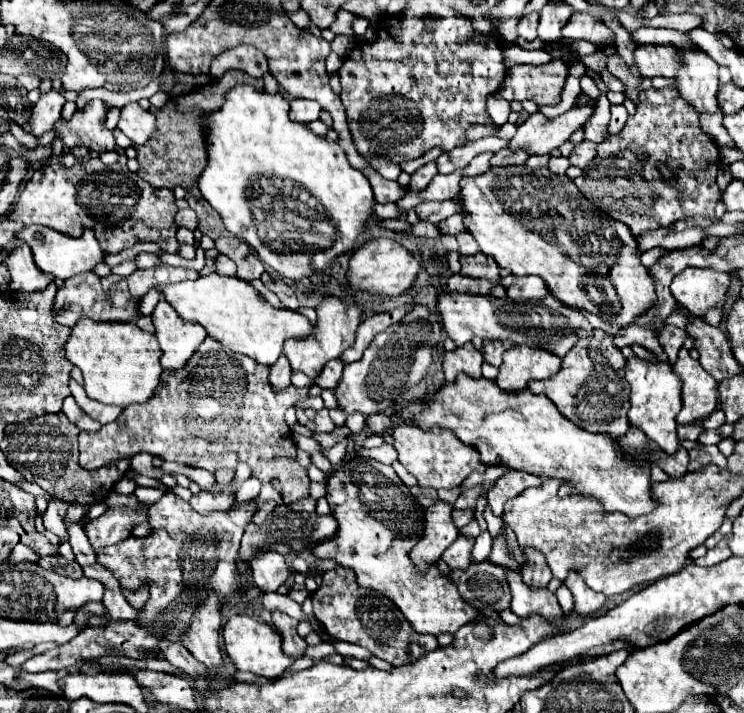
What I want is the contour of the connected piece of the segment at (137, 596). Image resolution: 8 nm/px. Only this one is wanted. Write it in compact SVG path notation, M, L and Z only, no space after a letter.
M144 588L144 590L140 590L140 592L134 592L134 594L130 594L130 592L124 592L124 596L126 596L126 600L130 602L130 606L132 606L132 608L142 608L142 606L144 606L144 602L148 600L148 590Z

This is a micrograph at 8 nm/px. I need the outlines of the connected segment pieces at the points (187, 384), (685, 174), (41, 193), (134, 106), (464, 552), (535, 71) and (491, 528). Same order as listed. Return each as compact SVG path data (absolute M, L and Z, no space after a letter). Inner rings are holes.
M216 346L216 348L210 348L210 350L196 350L196 354L192 356L192 360L188 360L188 364L184 364L184 368L180 368L178 372L168 372L168 370L164 370L162 372L162 382L160 382L160 386L156 388L156 392L154 392L154 396L146 402L146 404L138 404L138 406L132 406L132 408L126 408L122 414L120 414L120 420L116 420L116 422L112 422L112 424L108 424L108 426L102 426L98 432L94 432L94 434L90 434L90 432L80 432L80 436L78 436L78 442L80 442L80 464L84 466L84 468L88 468L88 470L96 470L96 468L102 468L104 464L108 464L108 462L112 462L112 460L122 460L122 458L132 458L134 454L138 454L138 452L148 452L148 454L152 454L152 456L158 456L158 458L162 458L162 460L170 460L170 462L178 462L178 464L186 464L186 466L194 466L194 468L204 468L204 470L208 470L208 472L216 472L218 468L236 468L238 464L248 464L250 468L252 468L252 476L254 478L258 478L260 482L272 482L272 480L276 480L276 482L280 482L280 490L284 492L284 500L286 502L296 502L296 500L300 500L300 498L306 498L308 496L308 476L306 476L306 470L304 468L300 468L296 462L294 462L294 458L296 458L296 446L294 446L294 442L292 442L292 438L290 438L290 428L286 426L286 422L284 422L284 412L294 404L294 402L298 402L298 400L304 400L308 396L308 388L294 388L294 386L290 386L290 388L286 388L284 392L280 392L280 394L276 394L274 390L272 390L272 386L270 386L270 382L268 382L268 366L262 366L262 364L258 364L256 360L252 360L252 358L246 358L246 356L236 356L234 352L224 352L224 348L220 348L220 346ZM280 460L290 460L290 464L278 464Z
M650 88L640 92L636 114L628 118L624 130L618 136L610 136L606 142L598 144L598 156L592 160L592 164L588 164L588 168L584 168L582 176L574 178L574 184L596 208L610 218L624 222L634 236L640 236L650 230L668 228L690 214L712 218L714 206L720 198L720 188L716 184L718 170L718 144L700 128L694 108L676 92L676 88Z
M56 156L48 166L34 170L32 178L24 186L24 192L20 194L18 204L12 206L6 218L22 222L24 226L48 226L68 236L80 236L82 228L92 228L104 252L120 252L134 246L134 242L152 240L160 244L164 252L178 254L178 226L174 224L176 212L178 208L174 204L172 190L152 188L126 166L104 166L96 158L66 168L62 166L62 156Z
M132 102L122 108L118 128L134 146L140 146L152 138L152 132L156 132L156 116L150 110L144 110L138 102Z
M460 534L456 542L448 548L448 552L444 552L442 560L448 564L450 570L466 570L470 566L472 546L474 546L474 538L466 538Z
M550 60L542 66L514 66L508 70L500 96L506 100L532 100L536 104L558 104L568 76L568 64Z
M486 506L486 510L484 510L484 520L488 522L488 532L492 534L492 538L496 538L496 536L500 534L500 530L502 530L502 518L496 518L496 516L492 514L492 510L490 510L490 506Z

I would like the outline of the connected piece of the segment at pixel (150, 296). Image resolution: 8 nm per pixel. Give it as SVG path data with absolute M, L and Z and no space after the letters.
M152 288L152 290L142 298L142 302L140 302L140 314L150 314L150 312L156 308L158 298L160 298L160 292L158 292L156 288Z

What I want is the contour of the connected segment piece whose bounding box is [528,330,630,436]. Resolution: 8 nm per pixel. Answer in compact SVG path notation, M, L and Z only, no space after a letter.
M594 330L594 336L590 340L578 340L576 346L566 354L566 358L562 360L562 368L556 376L548 380L534 380L528 384L528 390L534 394L548 396L558 406L558 410L564 416L568 416L568 420L576 422L584 430L612 432L614 436L622 436L630 428L628 418L626 418L626 412L630 408L630 384L624 378L624 364L626 364L626 358L612 344L612 336L604 334L602 330Z

